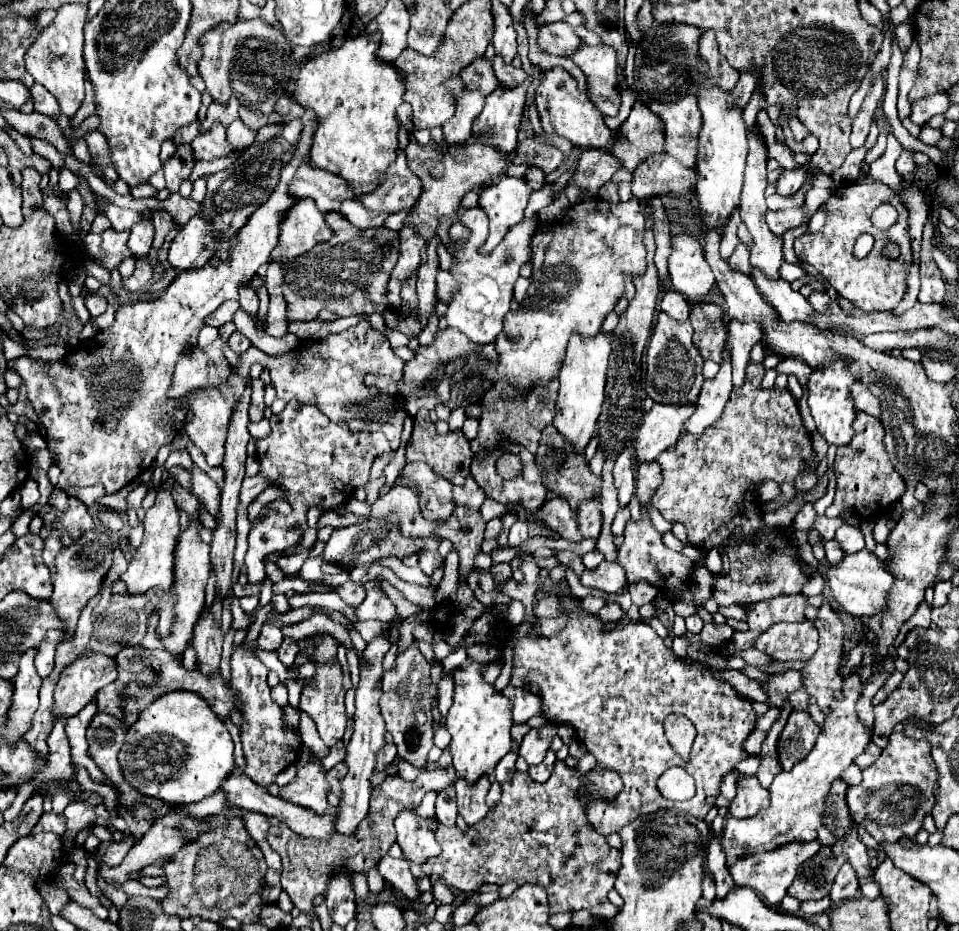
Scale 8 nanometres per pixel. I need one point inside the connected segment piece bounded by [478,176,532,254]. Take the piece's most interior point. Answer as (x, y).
(504, 202)

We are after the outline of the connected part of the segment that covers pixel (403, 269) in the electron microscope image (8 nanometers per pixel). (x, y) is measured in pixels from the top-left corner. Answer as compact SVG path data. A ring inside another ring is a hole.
M408 228L400 230L398 240L400 240L400 254L398 254L398 262L390 274L388 290L386 290L390 310L400 308L402 282L420 266L420 248L424 246L424 240L418 234L414 234L414 230L408 230Z

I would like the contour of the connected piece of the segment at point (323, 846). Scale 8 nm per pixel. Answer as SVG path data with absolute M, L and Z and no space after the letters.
M452 766L450 768L438 768L438 770L426 770L422 772L414 782L406 782L400 776L388 776L380 786L376 786L372 790L372 798L370 798L370 812L368 818L364 818L364 822L360 824L360 830L356 832L356 838L348 838L342 834L330 834L328 838L304 838L296 832L292 832L290 828L286 828L286 824L280 826L270 826L268 828L268 842L272 846L272 850L276 850L282 858L282 890L290 896L290 900L294 902L296 908L300 910L314 910L312 900L316 896L322 896L326 886L328 886L328 878L332 874L328 874L332 869L348 868L351 872L368 872L372 866L388 854L390 846L396 842L396 830L394 830L394 820L402 810L414 810L420 806L422 798L426 792L432 790L442 790L452 782Z

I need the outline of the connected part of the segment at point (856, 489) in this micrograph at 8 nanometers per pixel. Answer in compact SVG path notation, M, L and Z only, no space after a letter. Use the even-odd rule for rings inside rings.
M858 412L852 428L856 430L854 440L848 446L842 446L836 452L834 460L834 476L836 476L836 496L832 506L826 510L828 518L838 518L844 510L862 512L866 506L876 504L877 516L883 516L892 504L896 504L904 494L904 480L896 474L894 466L888 462L888 454L884 450L884 428L878 418Z

